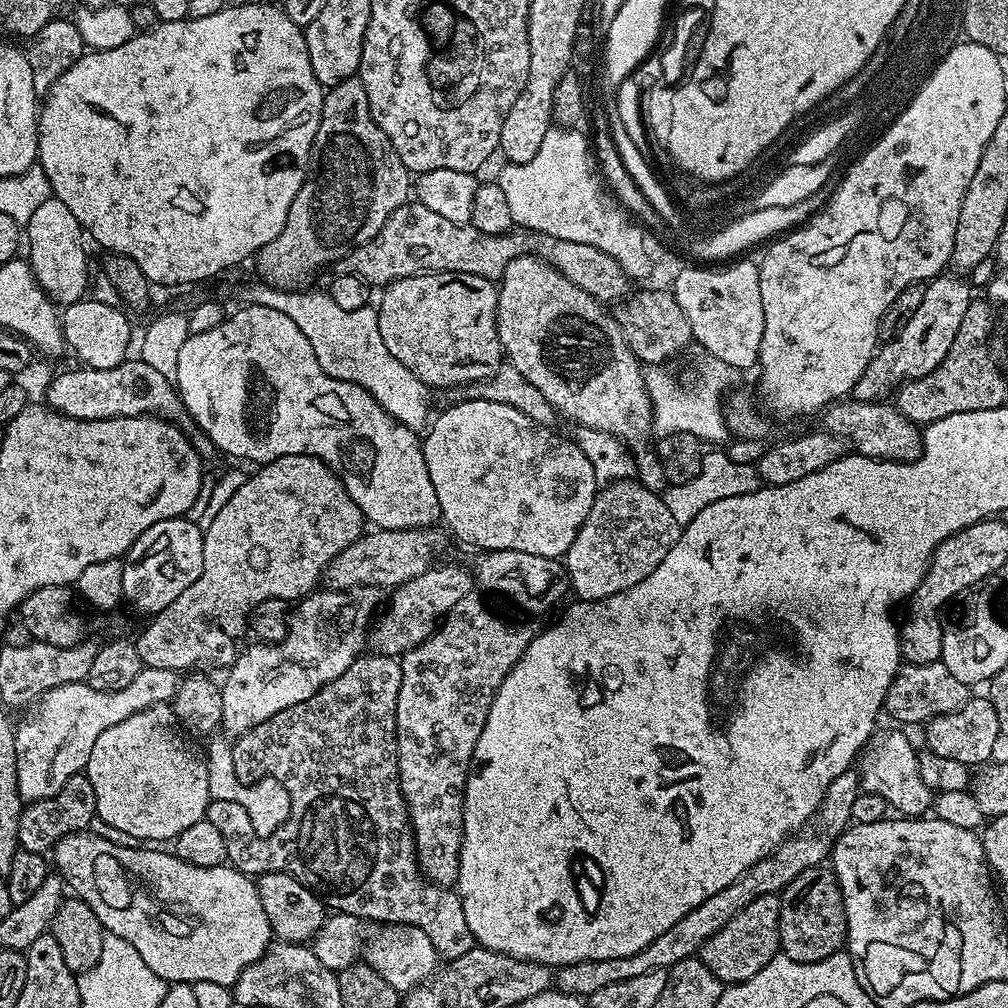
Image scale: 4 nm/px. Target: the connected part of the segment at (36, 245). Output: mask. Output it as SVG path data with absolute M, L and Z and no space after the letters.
M60 200L42 204L25 225L28 263L40 286L51 300L62 306L85 297L88 284L88 262L84 250L84 231L74 214Z

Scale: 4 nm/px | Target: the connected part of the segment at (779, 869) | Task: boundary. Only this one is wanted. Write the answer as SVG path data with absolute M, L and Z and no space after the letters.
M849 770L838 774L838 778L834 778L834 782L826 786L826 794L811 821L778 845L769 856L754 862L754 866L750 866L746 874L738 874L738 878L734 878L734 882L726 886L726 890L718 890L718 894L710 894L710 898L706 898L702 906L690 910L686 918L674 922L674 926L670 926L666 934L658 934L658 938L654 938L650 946L638 950L638 954L630 954L626 958L583 960L574 962L567 968L555 969L555 991L590 998L594 990L602 990L602 986L611 986L613 982L622 982L625 978L634 978L650 970L659 968L667 970L686 958L696 956L700 947L718 930L722 930L722 926L726 926L726 922L730 922L734 914L750 906L754 898L774 896L783 892L786 886L790 886L790 882L794 882L794 878L798 878L798 874L802 874L802 870L819 868L829 859L833 842L837 837L843 836L844 829L852 824L850 809L854 806L854 798L859 796L861 791L860 778L855 771Z

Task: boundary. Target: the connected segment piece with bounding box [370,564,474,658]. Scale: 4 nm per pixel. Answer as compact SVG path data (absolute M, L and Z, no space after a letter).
M446 564L428 568L418 578L410 578L410 582L400 584L391 589L392 601L388 609L379 613L370 632L370 648L377 656L401 657L405 652L414 650L426 638L430 638L440 627L445 616L466 594L474 591L474 576L460 564Z

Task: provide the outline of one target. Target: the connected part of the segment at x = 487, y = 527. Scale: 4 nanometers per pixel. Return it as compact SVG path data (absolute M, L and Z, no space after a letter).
M474 399L457 401L450 405L436 420L433 419L430 432L425 433L423 439L424 457L426 466L430 473L430 480L434 485L434 492L438 497L441 519L447 523L447 529L456 537L476 548L479 551L496 550L521 550L526 554L538 554L539 557L550 557L561 559L567 555L570 543L577 537L577 532L586 522L586 514L590 514L590 506L594 506L594 498L598 491L598 481L594 474L594 466L590 466L590 458L582 454L580 445L571 439L560 438L554 434L549 427L534 423L528 416L522 414L520 410L515 410L505 403L490 402L489 400Z

